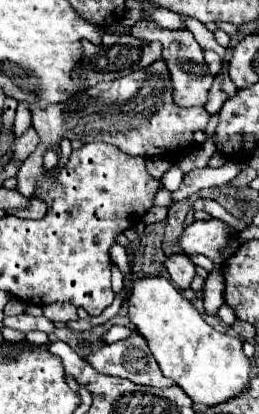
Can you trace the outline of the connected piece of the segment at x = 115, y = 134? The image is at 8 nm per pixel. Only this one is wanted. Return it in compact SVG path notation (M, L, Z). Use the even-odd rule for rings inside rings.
M164 60L152 62L138 74L128 74L128 76L122 76L112 82L102 82L100 90L96 84L84 92L84 98L82 98L82 92L72 94L66 102L50 104L46 108L42 108L38 102L34 102L34 104L30 104L30 110L32 110L32 128L40 136L40 144L22 162L22 166L16 174L16 178L18 178L16 190L20 190L24 196L34 196L38 180L46 176L44 152L50 150L52 146L60 144L62 138L80 140L80 142L102 140L102 142L118 146L126 154L144 156L144 158L184 152L184 150L194 148L196 142L198 144L204 144L208 140L212 144L218 142L216 134L208 136L204 132L196 132L196 130L206 130L206 126L208 126L210 114L206 112L206 108L202 108L202 106L182 108L174 102L170 72L168 72L168 66Z

